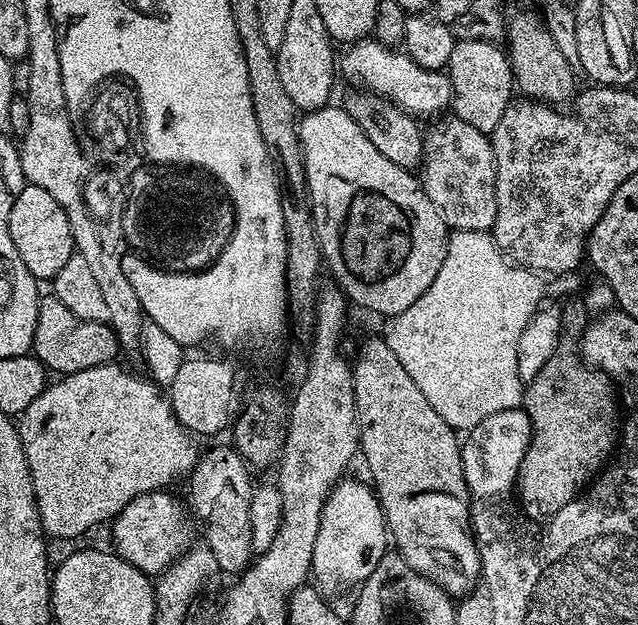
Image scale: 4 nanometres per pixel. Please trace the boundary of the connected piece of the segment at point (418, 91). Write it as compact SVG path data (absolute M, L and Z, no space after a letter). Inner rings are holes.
M375 39L354 41L345 49L348 50L344 54L342 52L339 54L338 69L343 80L345 77L346 80L356 84L353 86L363 87L369 93L376 93L379 97L394 102L405 113L413 114L420 119L432 116L435 118L451 106L452 84L447 72L420 67L399 48L383 45Z

